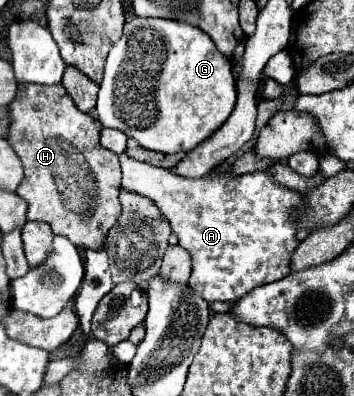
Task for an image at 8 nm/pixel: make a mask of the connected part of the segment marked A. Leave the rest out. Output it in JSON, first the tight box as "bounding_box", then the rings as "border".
{"bounding_box":[121,153,299,303],"border":[[[127,153],[121,157],[121,169],[123,169],[123,189],[137,193],[141,197],[151,199],[161,215],[169,221],[171,231],[177,235],[179,247],[189,251],[193,271],[189,277],[189,287],[199,293],[207,303],[211,301],[237,301],[245,293],[249,293],[255,287],[279,281],[289,275],[289,263],[291,253],[297,249],[299,241],[295,239],[295,225],[287,221],[287,209],[299,201],[299,193],[279,187],[273,183],[271,173],[267,171],[255,171],[239,177],[231,177],[227,173],[229,165],[223,163],[217,167],[217,171],[209,173],[203,179],[185,179],[175,177],[169,169],[153,167],[147,163],[139,163]]]}

